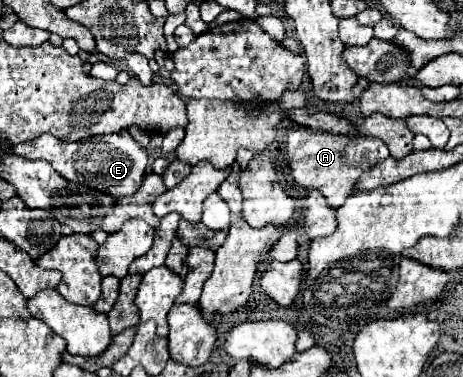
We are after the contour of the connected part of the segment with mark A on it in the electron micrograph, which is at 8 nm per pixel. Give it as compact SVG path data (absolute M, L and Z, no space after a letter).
M286 121L286 161L290 171L288 179L292 179L294 185L302 189L320 191L326 197L326 205L332 209L342 207L344 197L354 193L358 177L388 155L388 147L376 137L332 135Z

